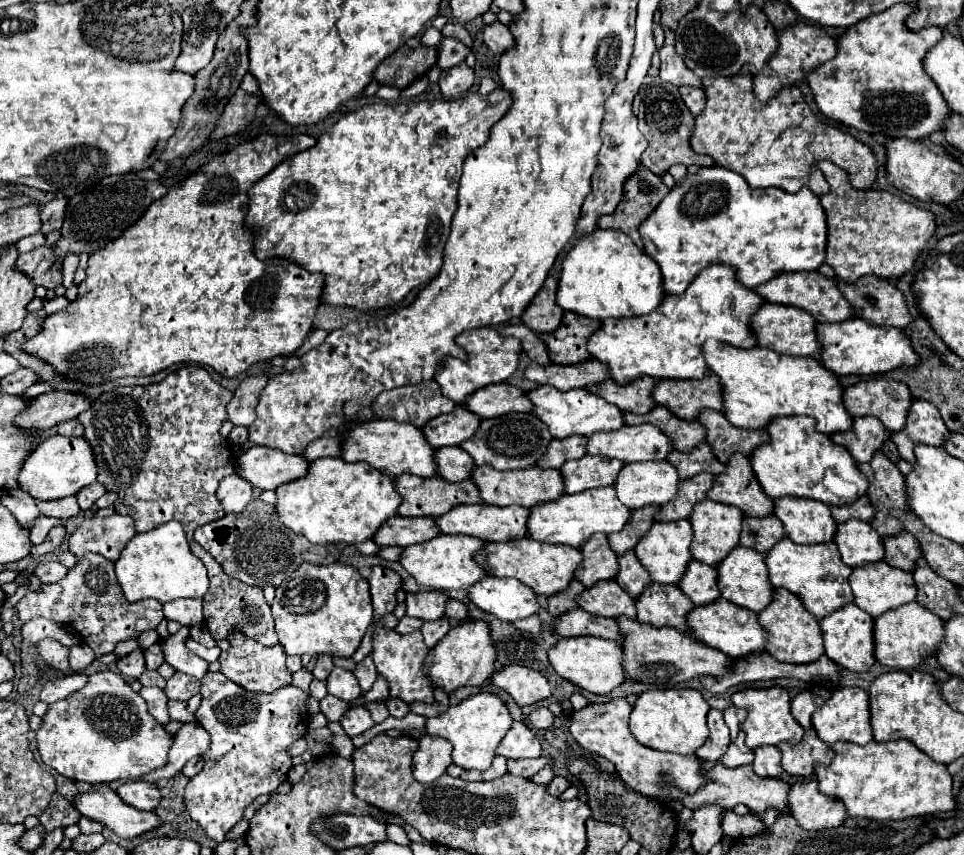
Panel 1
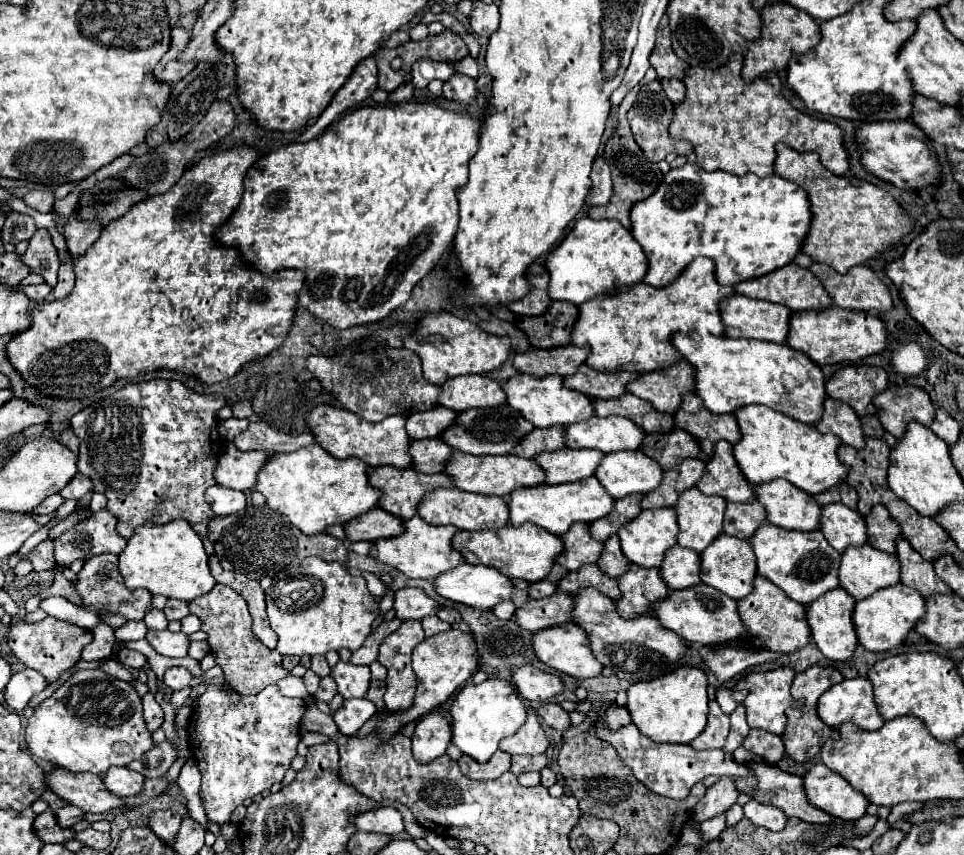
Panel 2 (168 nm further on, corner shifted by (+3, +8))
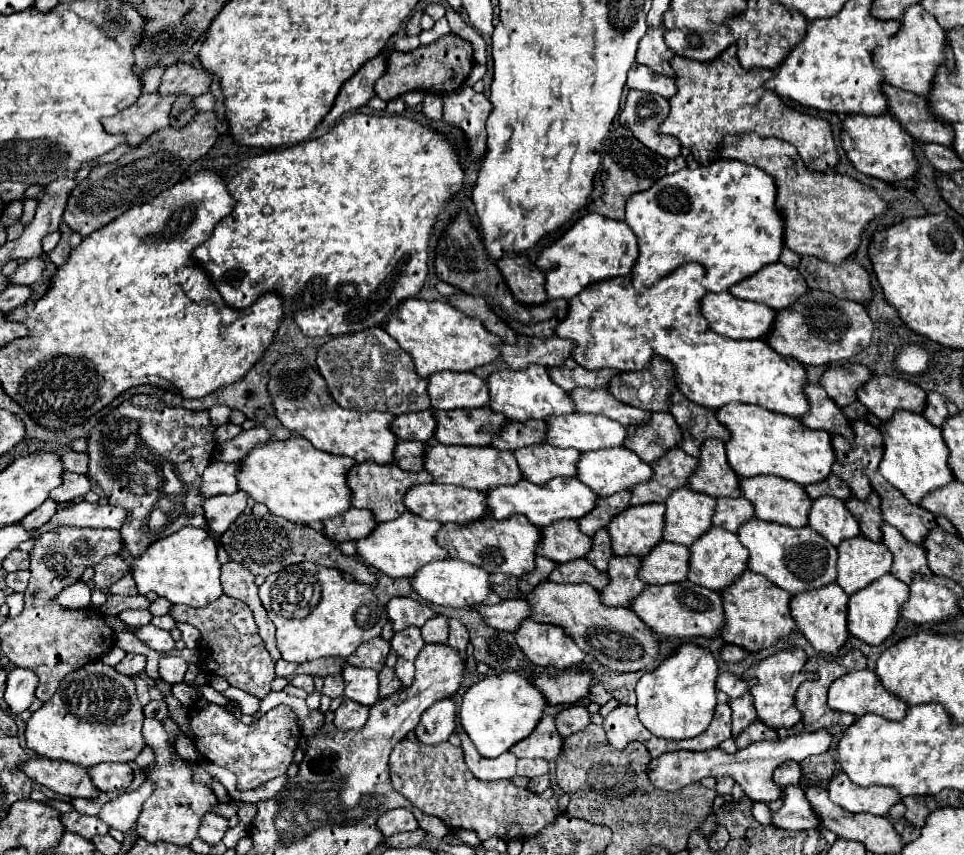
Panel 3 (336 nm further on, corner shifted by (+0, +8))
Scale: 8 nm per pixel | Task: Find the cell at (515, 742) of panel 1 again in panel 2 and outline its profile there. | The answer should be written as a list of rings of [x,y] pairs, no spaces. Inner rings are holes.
[[[529,713],[525,725],[513,737],[501,741],[499,749],[509,755],[539,755],[545,753],[549,747],[549,739],[537,719],[535,713]]]

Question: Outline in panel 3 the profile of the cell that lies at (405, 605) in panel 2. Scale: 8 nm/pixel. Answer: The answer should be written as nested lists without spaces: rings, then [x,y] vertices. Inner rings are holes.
[[[392,597],[388,603],[388,617],[392,621],[394,631],[402,631],[410,625],[422,627],[434,615],[436,613],[428,605],[418,603],[410,597]]]

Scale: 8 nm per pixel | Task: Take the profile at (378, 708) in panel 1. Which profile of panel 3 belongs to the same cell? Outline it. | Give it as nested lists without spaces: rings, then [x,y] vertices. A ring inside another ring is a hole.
[[[384,667],[380,673],[378,673],[378,679],[380,679],[380,699],[386,699],[390,697],[392,693],[396,693],[400,689],[400,681],[396,679],[394,671]]]

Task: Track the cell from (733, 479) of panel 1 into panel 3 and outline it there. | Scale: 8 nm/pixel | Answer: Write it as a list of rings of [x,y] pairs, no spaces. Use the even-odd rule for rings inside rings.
[[[708,439],[702,445],[700,469],[688,481],[688,487],[710,497],[740,497],[740,477],[726,461],[726,445],[720,439]]]

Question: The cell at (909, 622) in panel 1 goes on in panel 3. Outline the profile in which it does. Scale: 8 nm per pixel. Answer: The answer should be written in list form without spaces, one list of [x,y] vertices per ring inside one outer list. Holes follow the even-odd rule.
[[[890,573],[880,577],[880,581],[874,581],[860,593],[852,595],[848,601],[848,631],[850,635],[858,637],[860,641],[868,645],[882,645],[896,629],[900,609],[910,597],[910,587],[904,585],[902,581],[896,581]]]

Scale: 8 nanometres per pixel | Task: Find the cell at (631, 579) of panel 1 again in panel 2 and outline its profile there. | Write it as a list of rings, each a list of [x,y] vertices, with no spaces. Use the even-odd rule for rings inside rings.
[[[617,535],[609,537],[609,539],[605,541],[605,547],[603,547],[603,551],[601,551],[601,557],[599,557],[599,561],[597,561],[597,567],[599,567],[605,575],[617,579],[617,577],[621,577],[621,573],[627,569],[627,565],[629,565],[629,561],[627,561],[627,557],[621,553],[619,537],[617,537]]]

